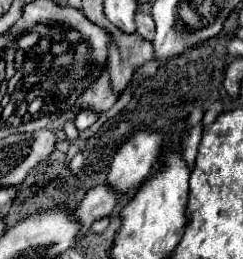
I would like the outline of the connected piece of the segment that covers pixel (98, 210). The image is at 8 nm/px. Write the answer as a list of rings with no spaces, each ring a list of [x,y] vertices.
[[[104,185],[90,189],[82,199],[82,203],[78,205],[78,209],[74,211],[76,221],[80,223],[80,233],[86,233],[96,219],[108,217],[116,207],[116,201],[118,201],[118,195],[114,191],[108,191],[108,187]]]

